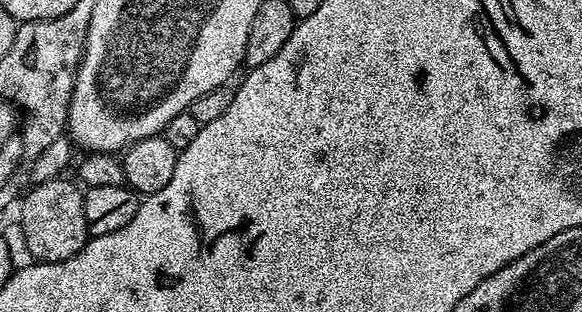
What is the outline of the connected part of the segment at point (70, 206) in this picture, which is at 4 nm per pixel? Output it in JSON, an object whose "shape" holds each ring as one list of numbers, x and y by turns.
{"shape":[[68,177,52,178,46,182,38,182,33,191,22,197,19,221,31,248,31,255,37,262,62,262,75,256,85,247,89,238,87,220,83,216,82,187,76,181,68,182]]}

